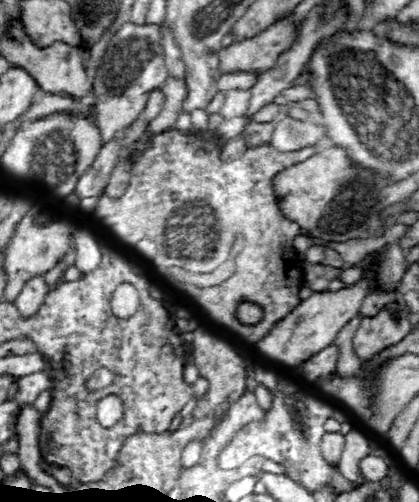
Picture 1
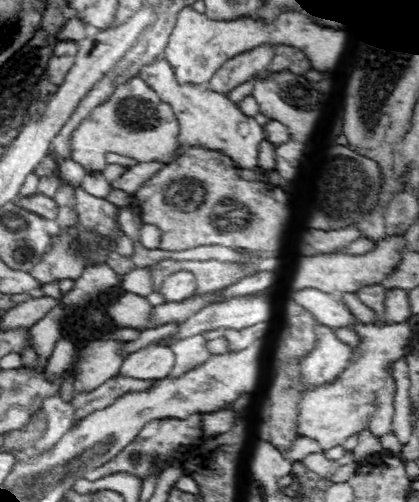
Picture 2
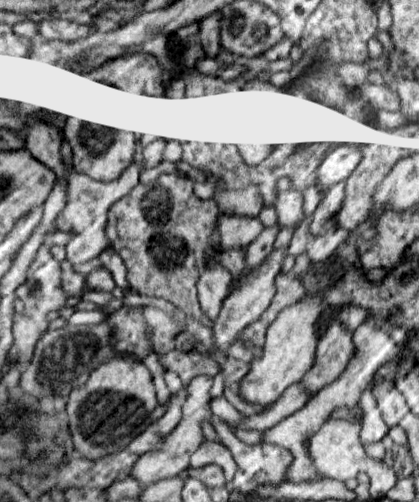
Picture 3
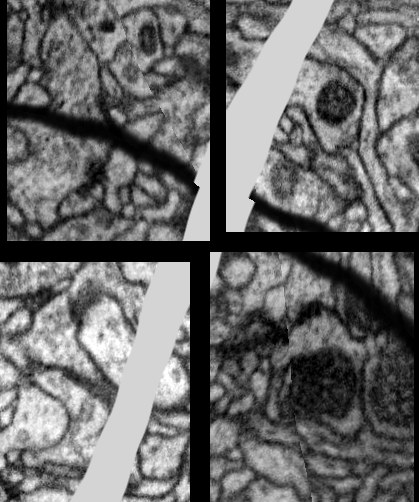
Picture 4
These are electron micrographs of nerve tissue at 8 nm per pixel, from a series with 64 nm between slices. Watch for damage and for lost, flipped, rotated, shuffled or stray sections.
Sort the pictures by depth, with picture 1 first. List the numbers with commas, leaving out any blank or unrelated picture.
1, 4, 3, 2

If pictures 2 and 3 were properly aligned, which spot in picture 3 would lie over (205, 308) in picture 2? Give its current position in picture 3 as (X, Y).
(263, 259)

